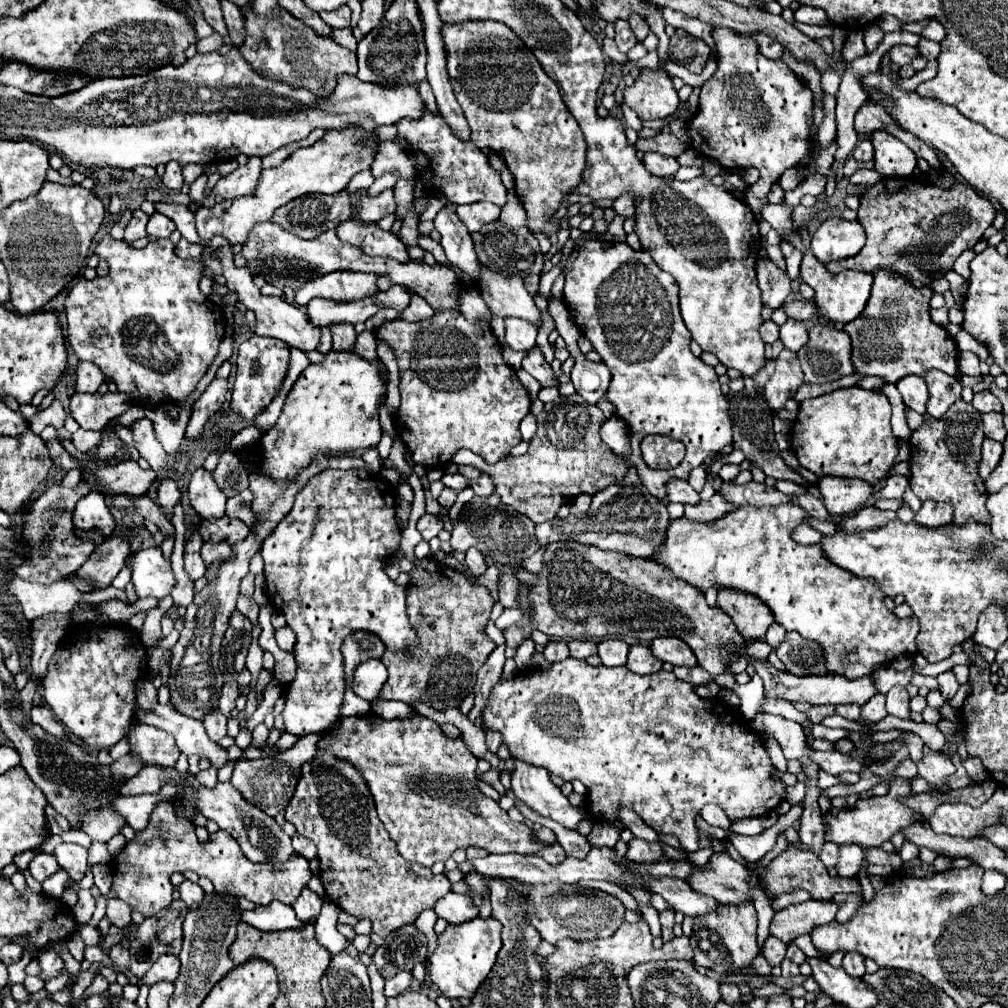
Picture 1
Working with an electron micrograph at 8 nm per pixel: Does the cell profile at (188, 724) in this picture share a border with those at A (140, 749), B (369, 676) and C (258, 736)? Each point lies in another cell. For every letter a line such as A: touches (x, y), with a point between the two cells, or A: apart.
A: touches (166, 732)
B: apart
C: apart

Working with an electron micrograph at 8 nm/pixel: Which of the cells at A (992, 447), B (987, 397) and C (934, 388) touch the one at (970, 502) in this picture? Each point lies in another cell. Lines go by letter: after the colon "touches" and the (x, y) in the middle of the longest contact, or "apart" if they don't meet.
A: touches (979, 460)
B: touches (976, 408)
C: touches (945, 412)

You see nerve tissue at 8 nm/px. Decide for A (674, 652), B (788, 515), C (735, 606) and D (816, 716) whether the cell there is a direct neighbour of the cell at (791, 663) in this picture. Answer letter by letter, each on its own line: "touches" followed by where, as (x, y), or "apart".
A: apart
B: touches (815, 643)
C: apart
D: apart

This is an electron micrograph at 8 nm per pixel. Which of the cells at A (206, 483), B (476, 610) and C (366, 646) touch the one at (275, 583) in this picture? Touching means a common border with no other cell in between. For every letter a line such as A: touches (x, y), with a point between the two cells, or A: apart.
A: apart
B: touches (410, 626)
C: touches (350, 634)

